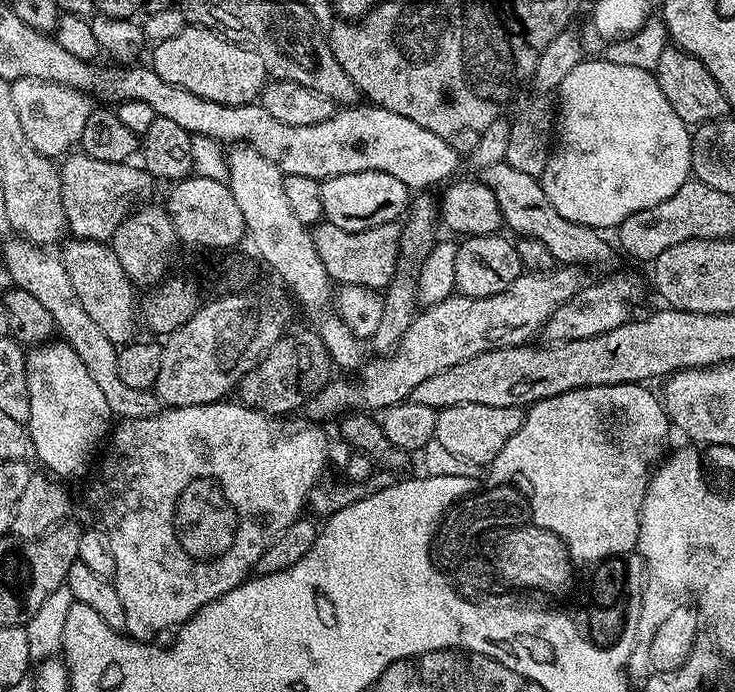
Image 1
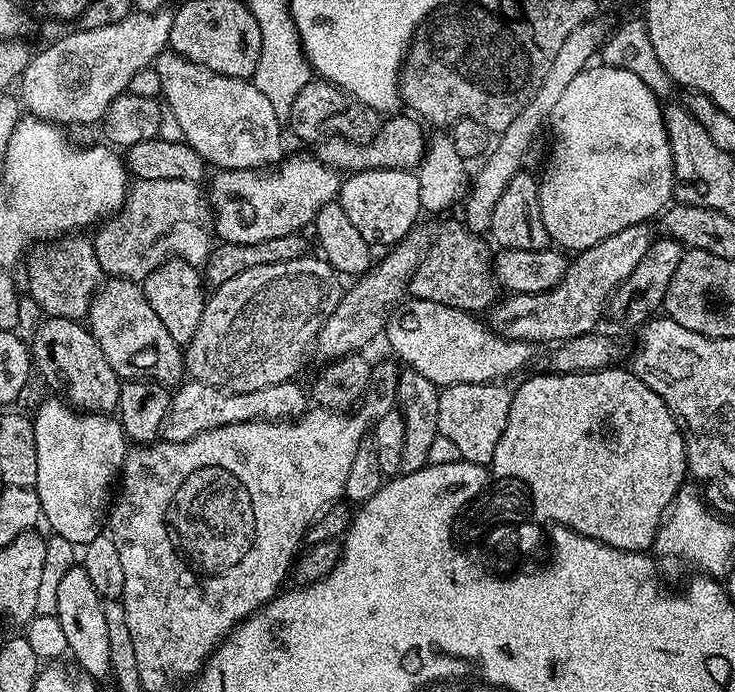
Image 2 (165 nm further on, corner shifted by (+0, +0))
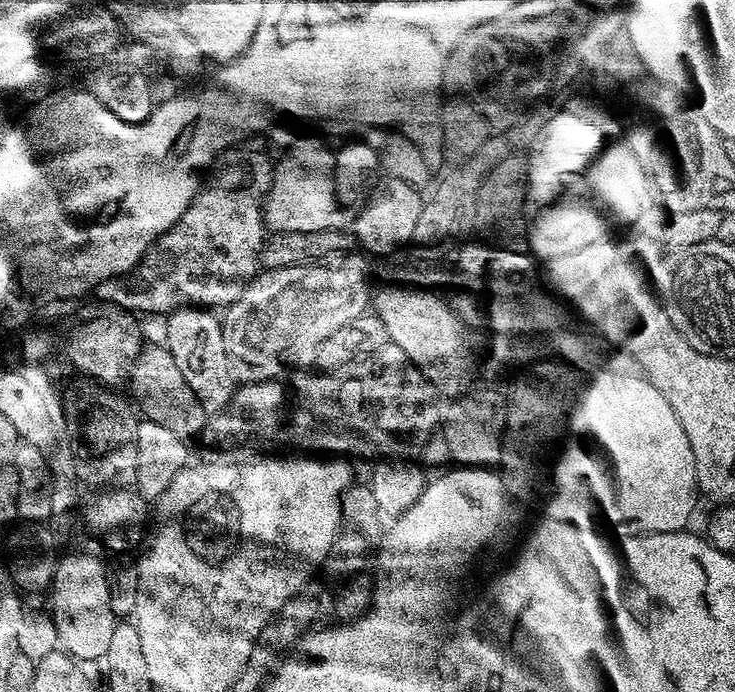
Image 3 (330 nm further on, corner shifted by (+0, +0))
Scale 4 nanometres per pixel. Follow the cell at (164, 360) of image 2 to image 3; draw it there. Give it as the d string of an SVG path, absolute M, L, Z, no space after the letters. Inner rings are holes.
M152 344L149 348L148 345L141 347L140 353L136 355L130 373L131 399L142 413L143 419L158 422L158 426L166 426L166 430L171 430L178 434L178 438L188 442L191 441L191 436L199 437L203 433L206 413L194 390L190 390L186 378L182 378L178 366L174 366L174 358L170 358L167 347L157 344Z

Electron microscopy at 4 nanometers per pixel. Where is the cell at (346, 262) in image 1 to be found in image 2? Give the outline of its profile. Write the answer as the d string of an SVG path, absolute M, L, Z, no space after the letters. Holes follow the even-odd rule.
M459 219L446 221L431 237L422 262L414 270L412 280L408 283L408 292L415 299L442 302L442 306L454 306L454 310L463 312L480 314L480 311L483 313L485 310L491 309L498 300L498 296L496 296L498 285L494 279L494 264L490 259L490 252L488 256L489 245L487 243L484 245L480 240L483 239L477 233L469 231Z

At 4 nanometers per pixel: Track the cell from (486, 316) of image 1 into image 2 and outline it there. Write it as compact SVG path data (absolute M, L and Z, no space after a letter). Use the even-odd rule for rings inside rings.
M643 223L618 230L618 234L610 234L610 238L590 246L585 252L575 253L563 282L550 290L538 294L512 294L505 304L493 304L486 316L488 327L507 340L529 342L563 342L589 335L595 329L592 327L599 322L600 315L605 315L612 292L623 280L630 278L634 266L638 266L648 253L654 239L654 233L648 227L647 223Z

